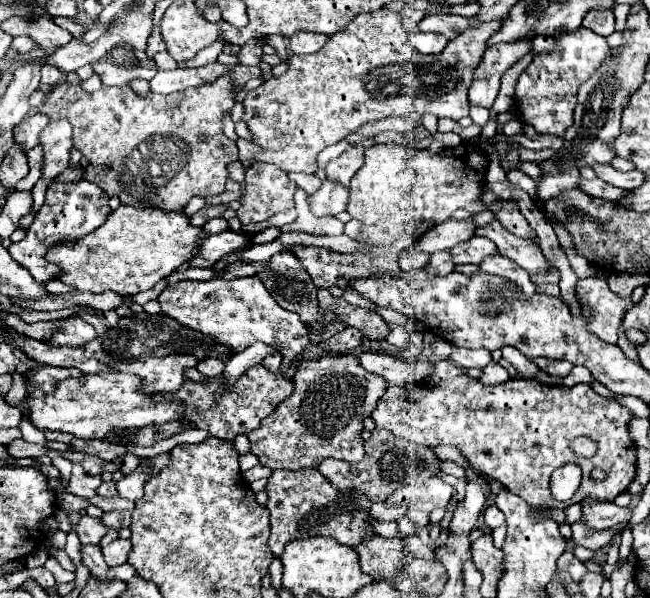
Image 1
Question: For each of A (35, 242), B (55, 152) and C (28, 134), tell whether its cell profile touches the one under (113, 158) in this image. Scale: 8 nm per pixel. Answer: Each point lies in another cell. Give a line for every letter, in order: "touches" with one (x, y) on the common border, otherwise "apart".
A: touches (98, 186)
B: touches (71, 127)
C: touches (44, 114)

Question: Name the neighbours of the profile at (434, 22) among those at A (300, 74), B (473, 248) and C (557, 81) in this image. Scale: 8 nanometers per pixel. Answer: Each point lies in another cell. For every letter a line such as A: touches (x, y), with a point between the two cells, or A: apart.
A: touches (459, 35)
B: apart
C: apart

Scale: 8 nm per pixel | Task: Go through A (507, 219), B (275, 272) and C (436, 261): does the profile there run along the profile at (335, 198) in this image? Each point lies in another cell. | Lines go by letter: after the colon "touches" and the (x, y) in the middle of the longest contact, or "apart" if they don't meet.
A: apart
B: apart
C: apart

